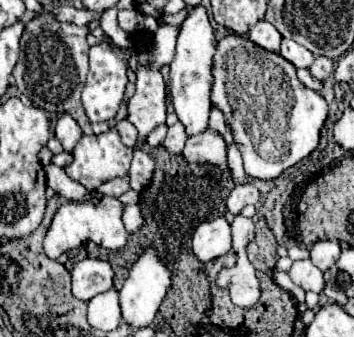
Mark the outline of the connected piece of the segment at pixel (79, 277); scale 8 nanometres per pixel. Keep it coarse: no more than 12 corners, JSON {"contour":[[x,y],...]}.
{"contour":[[106,260],[72,266],[72,294],[84,302],[112,288]]}

